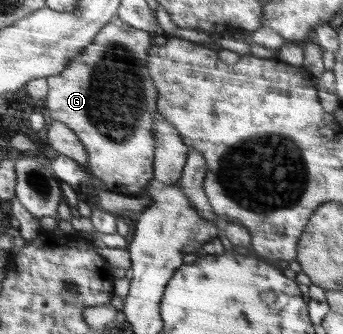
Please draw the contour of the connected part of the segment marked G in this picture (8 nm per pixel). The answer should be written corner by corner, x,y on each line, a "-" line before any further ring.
116,17
63,73
48,78
47,110
53,122
64,122
78,133
89,150
91,172
107,184
107,189
126,196
145,192
154,177
154,131
159,91
147,69
150,44
152,40
148,31
129,26

